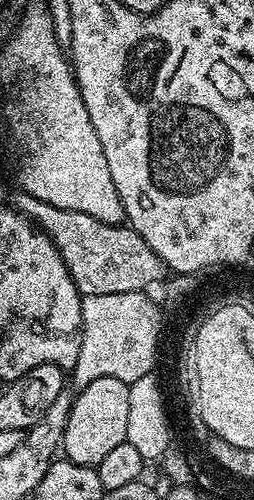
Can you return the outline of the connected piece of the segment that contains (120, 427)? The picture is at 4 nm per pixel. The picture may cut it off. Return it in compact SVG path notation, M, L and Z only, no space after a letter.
M97 378L74 393L61 445L62 455L66 459L97 466L105 454L124 444L129 426L130 389L131 385L117 378Z

